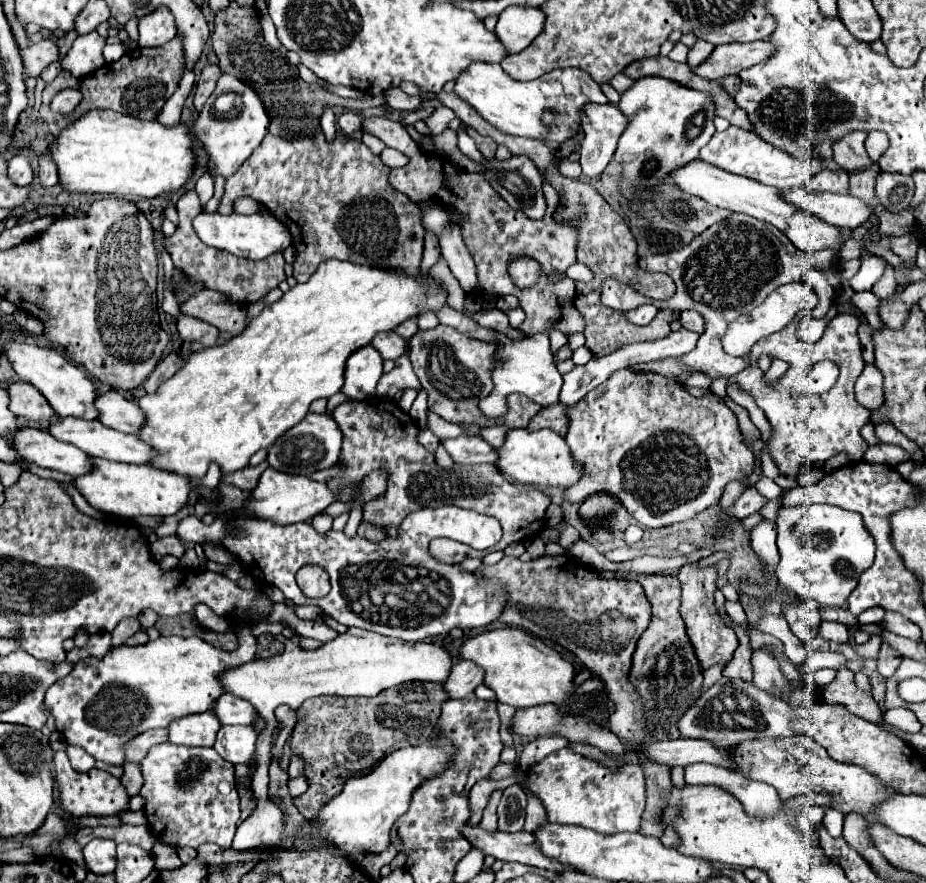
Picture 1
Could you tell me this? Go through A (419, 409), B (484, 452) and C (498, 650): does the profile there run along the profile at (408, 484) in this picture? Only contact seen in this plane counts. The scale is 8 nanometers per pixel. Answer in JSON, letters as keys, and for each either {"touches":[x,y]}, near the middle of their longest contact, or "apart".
{"A":{"touches":[414,420]},"B":{"touches":[477,463]},"C":"apart"}

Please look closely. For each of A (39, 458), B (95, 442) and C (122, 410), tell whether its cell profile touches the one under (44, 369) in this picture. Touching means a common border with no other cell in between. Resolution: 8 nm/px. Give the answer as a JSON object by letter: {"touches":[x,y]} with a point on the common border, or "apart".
{"A":"apart","B":{"touches":[76,416]},"C":{"touches":[94,406]}}

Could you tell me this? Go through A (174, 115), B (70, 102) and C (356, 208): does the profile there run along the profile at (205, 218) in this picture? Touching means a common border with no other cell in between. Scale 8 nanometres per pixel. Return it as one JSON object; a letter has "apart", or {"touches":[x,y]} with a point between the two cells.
{"A":"apart","B":"apart","C":{"touches":[286,227]}}

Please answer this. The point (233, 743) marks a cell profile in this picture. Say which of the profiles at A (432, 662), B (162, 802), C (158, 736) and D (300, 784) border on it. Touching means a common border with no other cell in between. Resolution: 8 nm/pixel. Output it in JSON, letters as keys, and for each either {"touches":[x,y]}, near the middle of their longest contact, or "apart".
{"A":{"touches":[255,745]},"B":{"touches":[222,757]},"C":"apart","D":"apart"}

